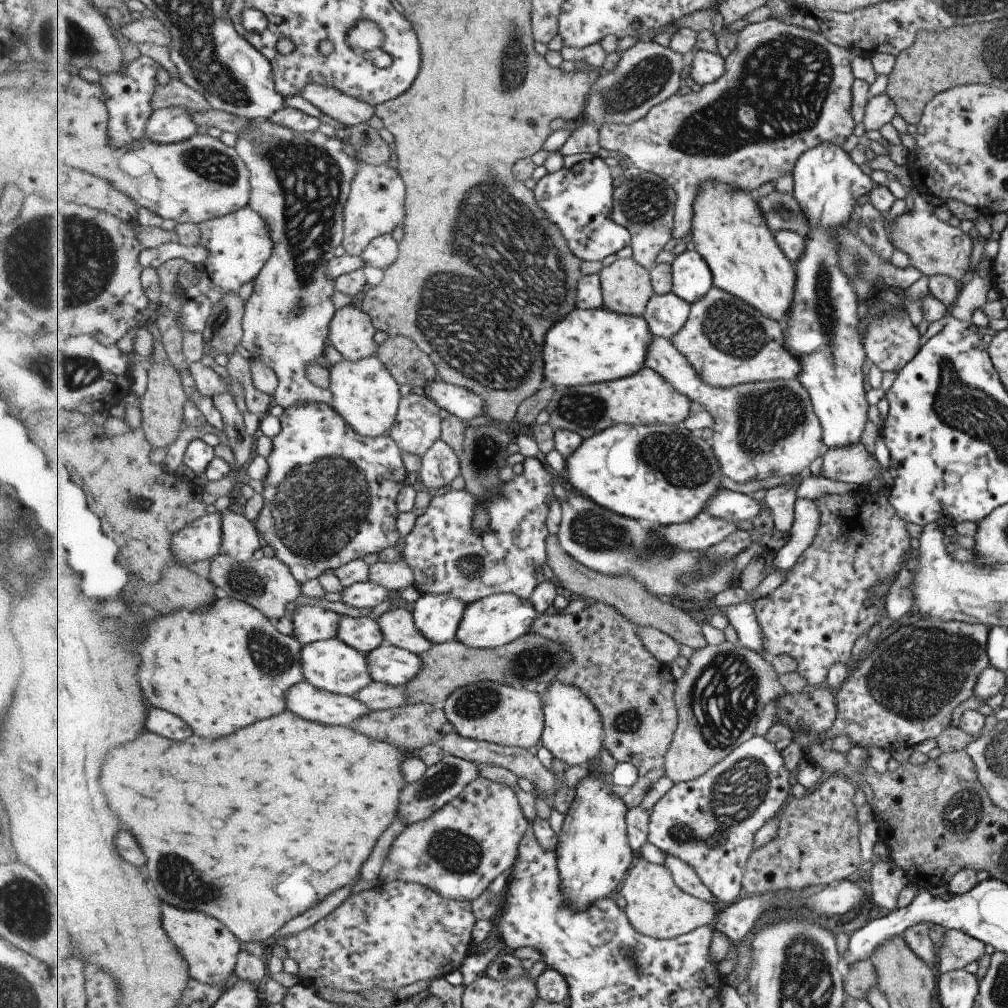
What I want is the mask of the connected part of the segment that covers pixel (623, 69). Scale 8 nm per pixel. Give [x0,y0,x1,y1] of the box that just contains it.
[581,40,687,129]

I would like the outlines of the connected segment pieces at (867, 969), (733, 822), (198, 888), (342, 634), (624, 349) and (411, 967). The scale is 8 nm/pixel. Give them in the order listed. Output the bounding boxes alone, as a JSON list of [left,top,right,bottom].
[[842,960,876,1000],[647,735,792,905],[103,710,408,943],[337,616,385,653],[543,306,653,389],[276,882,477,992]]

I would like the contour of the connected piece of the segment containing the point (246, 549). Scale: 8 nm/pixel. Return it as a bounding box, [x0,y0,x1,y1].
[222,509,261,563]

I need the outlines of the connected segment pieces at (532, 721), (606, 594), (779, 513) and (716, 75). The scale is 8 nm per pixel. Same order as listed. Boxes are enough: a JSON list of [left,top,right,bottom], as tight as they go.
[[443,681,545,748],[547,534,709,651],[764,474,803,533],[690,50,727,86]]

